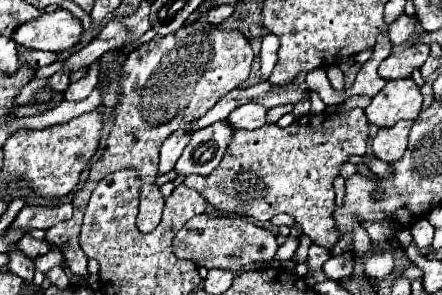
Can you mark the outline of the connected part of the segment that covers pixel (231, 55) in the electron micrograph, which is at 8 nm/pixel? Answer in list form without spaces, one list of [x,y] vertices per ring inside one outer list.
[[[202,18],[192,22],[190,26],[182,26],[178,32],[172,32],[168,36],[160,36],[156,34],[150,42],[142,44],[140,48],[136,48],[134,52],[130,52],[130,56],[124,60],[122,68],[120,68],[120,76],[118,76],[118,102],[114,104],[112,112],[108,114],[108,138],[106,138],[106,148],[102,150],[102,156],[90,166],[90,176],[84,184],[82,190],[78,190],[74,194],[72,206],[74,206],[74,216],[62,224],[56,224],[54,228],[46,230],[46,240],[52,242],[54,246],[60,248],[60,252],[64,254],[72,274],[76,276],[88,276],[88,256],[82,252],[80,244],[78,244],[78,236],[80,236],[80,226],[82,226],[82,216],[88,204],[88,198],[92,194],[92,190],[98,184],[98,176],[106,178],[112,172],[124,170],[124,168],[134,168],[140,174],[140,206],[138,206],[138,216],[136,216],[136,226],[142,232],[152,232],[162,216],[162,206],[164,206],[164,198],[160,194],[160,190],[154,186],[154,178],[158,174],[158,152],[162,142],[176,132],[178,128],[182,128],[182,124],[190,124],[194,120],[198,120],[200,116],[204,116],[204,112],[208,112],[226,92],[238,88],[248,76],[250,76],[250,66],[252,66],[254,54],[252,54],[252,46],[248,42],[248,38],[244,38],[242,32],[238,30],[228,30],[222,24],[202,24]]]

